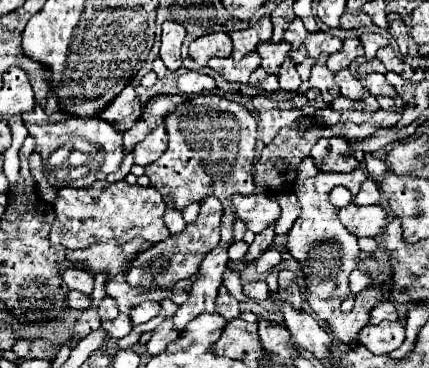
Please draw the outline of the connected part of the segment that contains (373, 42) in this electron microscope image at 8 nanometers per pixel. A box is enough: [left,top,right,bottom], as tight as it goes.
[360,31,388,59]

